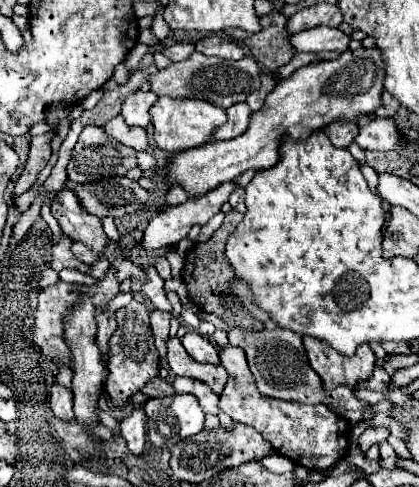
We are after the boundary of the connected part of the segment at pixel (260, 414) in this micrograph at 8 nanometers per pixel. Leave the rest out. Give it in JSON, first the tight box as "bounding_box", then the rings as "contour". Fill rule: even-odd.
{"bounding_box":[220,347,350,471],"contour":[[[224,347],[220,349],[220,361],[228,371],[228,383],[220,395],[220,409],[232,417],[236,423],[244,423],[254,427],[280,455],[288,457],[296,465],[306,467],[308,471],[328,471],[338,461],[342,461],[348,453],[348,435],[350,423],[332,411],[328,405],[306,405],[284,399],[266,397],[256,389],[252,371],[248,367],[246,355],[240,347]]]}

